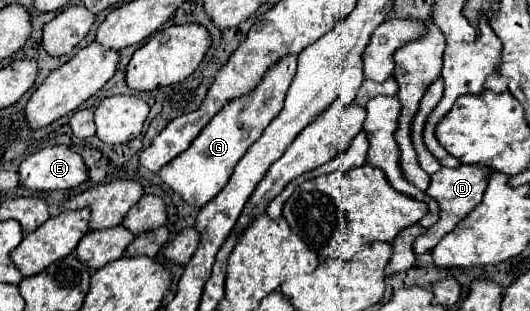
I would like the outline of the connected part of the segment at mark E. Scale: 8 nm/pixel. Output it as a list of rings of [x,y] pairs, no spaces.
[[[67,146],[43,148],[31,154],[21,162],[19,176],[21,186],[33,192],[71,190],[89,178],[83,158]]]

